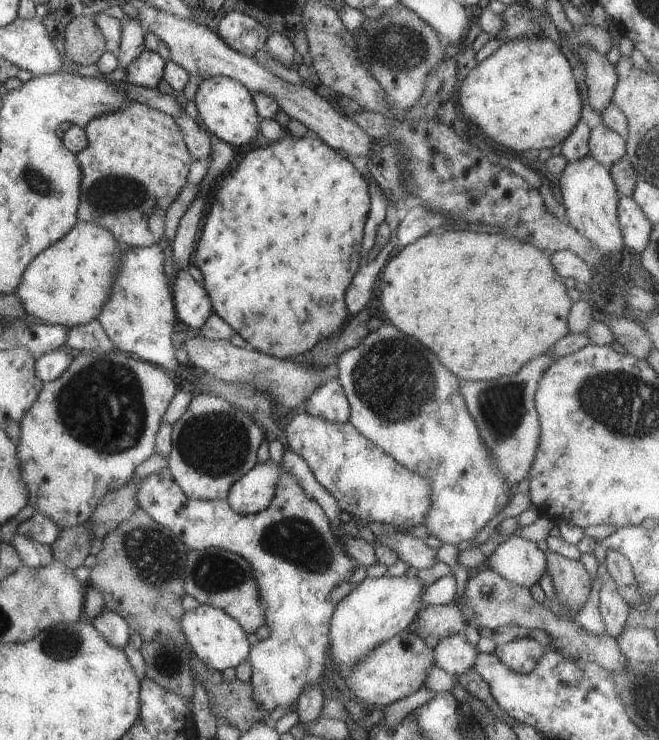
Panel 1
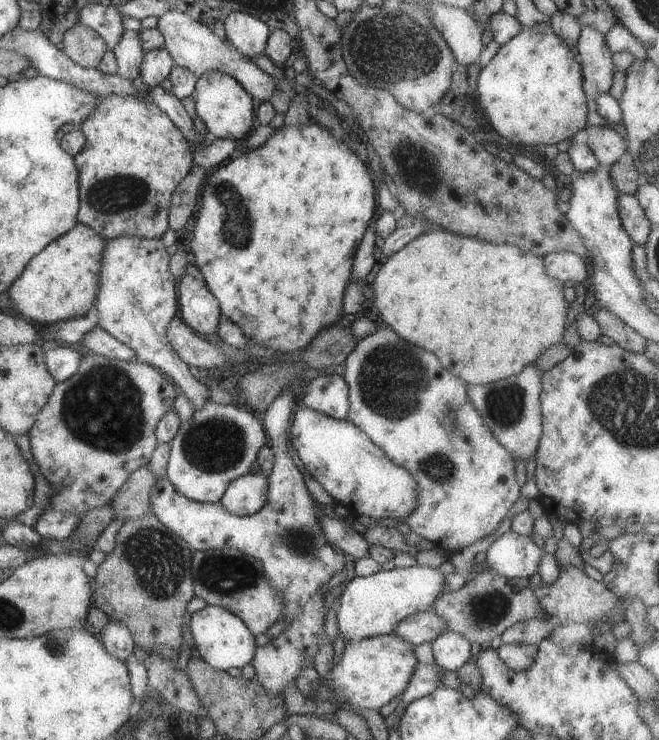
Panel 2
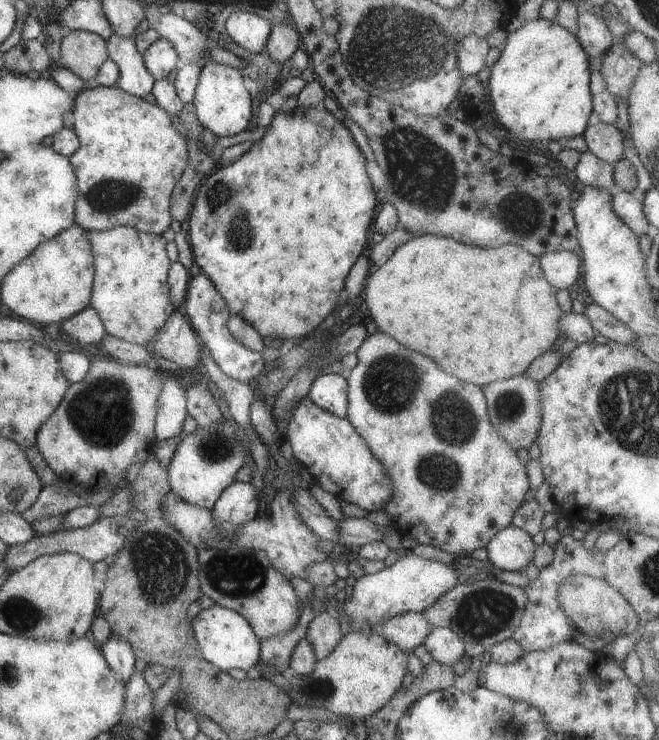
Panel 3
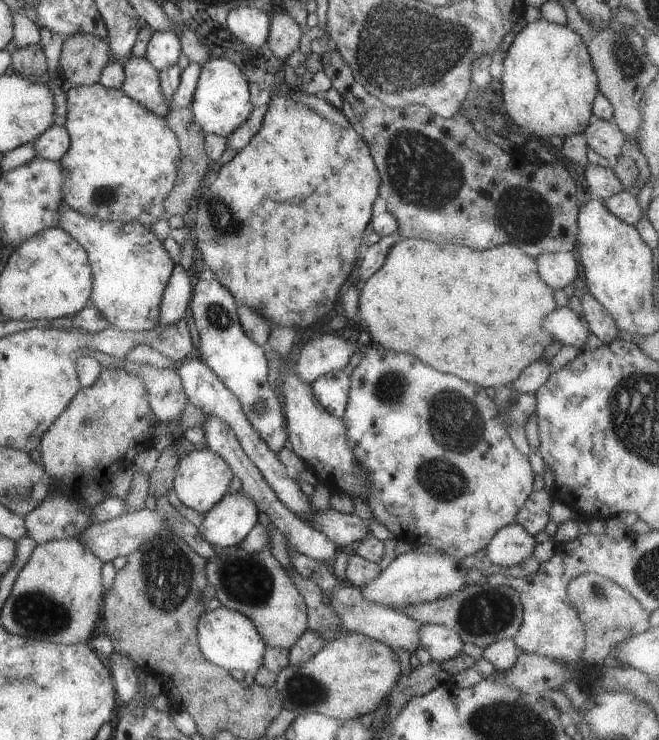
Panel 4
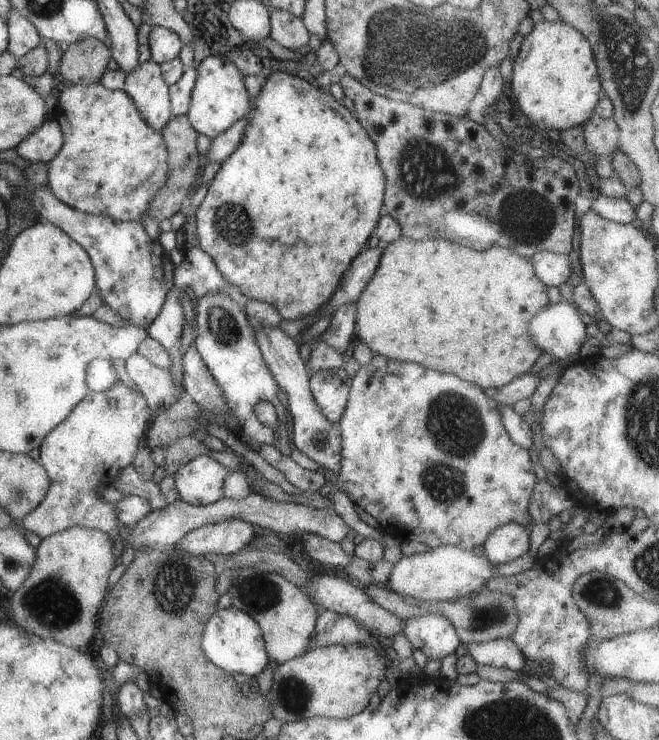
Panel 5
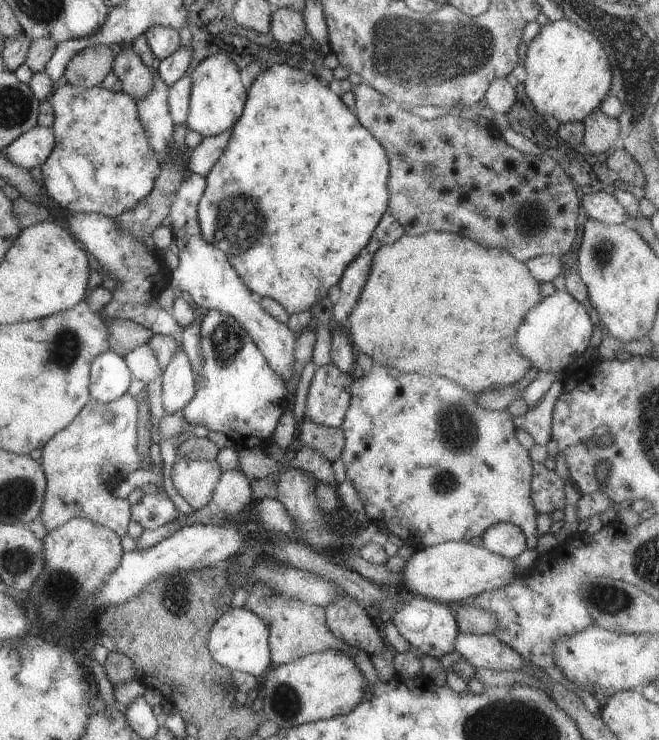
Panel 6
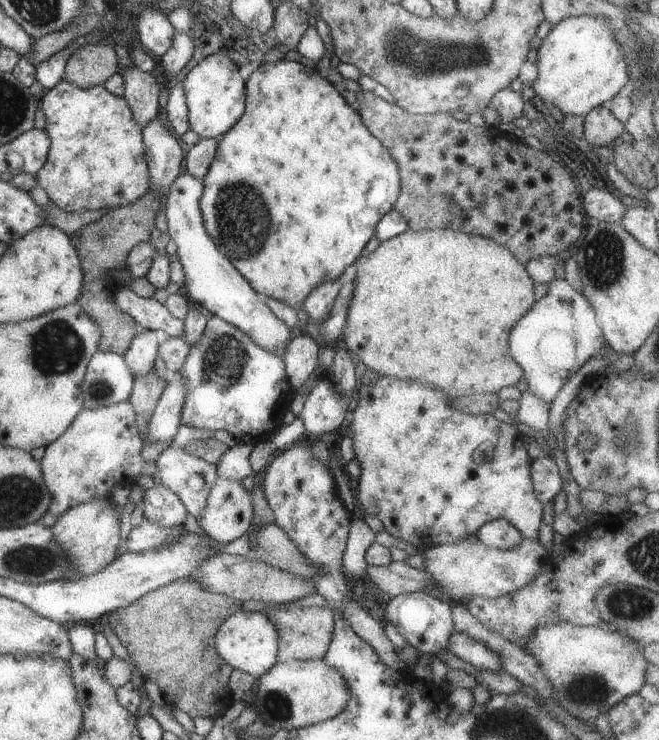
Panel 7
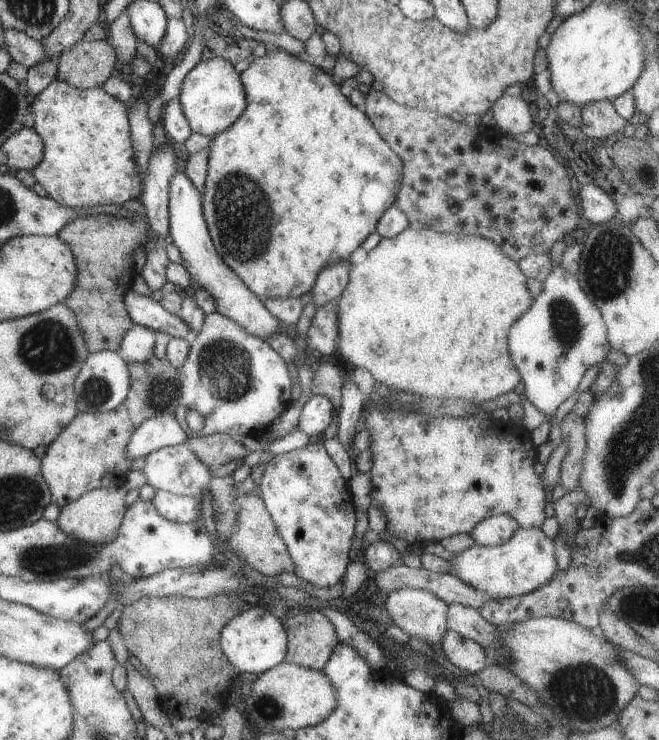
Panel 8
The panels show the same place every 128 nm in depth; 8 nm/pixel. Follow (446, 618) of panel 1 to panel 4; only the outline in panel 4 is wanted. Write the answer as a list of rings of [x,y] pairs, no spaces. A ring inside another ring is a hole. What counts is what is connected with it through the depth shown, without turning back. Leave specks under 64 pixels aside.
[[[341,582],[339,586],[330,591],[332,591],[332,594],[330,594],[329,604],[340,616],[340,622],[342,622],[345,632],[369,636],[387,644],[396,651],[406,649],[414,653],[420,647],[420,626],[422,624],[414,618],[406,616],[404,612],[399,610],[392,610],[392,608],[382,606],[382,604],[370,602],[365,596],[362,596],[361,588],[352,586],[348,582]]]

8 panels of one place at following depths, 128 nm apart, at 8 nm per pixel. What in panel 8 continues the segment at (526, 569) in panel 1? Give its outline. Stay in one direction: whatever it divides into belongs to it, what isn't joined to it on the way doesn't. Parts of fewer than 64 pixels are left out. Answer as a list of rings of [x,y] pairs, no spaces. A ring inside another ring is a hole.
[[[499,514],[482,520],[470,532],[472,540],[480,546],[505,543],[518,530],[519,524],[508,514]]]

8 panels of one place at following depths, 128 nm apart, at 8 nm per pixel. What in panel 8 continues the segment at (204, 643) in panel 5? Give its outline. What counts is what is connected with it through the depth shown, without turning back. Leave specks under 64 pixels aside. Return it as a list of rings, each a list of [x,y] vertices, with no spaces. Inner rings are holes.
[[[257,605],[238,613],[220,632],[220,644],[224,656],[241,673],[262,674],[285,661],[288,637],[284,625],[276,618],[269,607]]]

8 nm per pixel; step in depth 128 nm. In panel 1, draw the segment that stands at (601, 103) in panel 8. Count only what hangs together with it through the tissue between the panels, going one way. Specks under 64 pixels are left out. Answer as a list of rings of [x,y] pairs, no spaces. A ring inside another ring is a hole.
[[[593,122],[589,136],[589,155],[600,164],[610,167],[617,160],[625,158],[627,142],[599,122]]]

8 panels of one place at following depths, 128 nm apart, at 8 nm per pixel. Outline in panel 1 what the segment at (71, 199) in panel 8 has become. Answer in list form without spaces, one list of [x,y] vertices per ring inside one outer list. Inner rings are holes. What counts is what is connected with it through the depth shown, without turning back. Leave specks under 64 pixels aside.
[[[126,102],[122,110],[93,118],[83,127],[88,144],[76,158],[82,178],[77,220],[95,222],[106,227],[114,238],[127,247],[149,247],[165,234],[166,213],[187,183],[192,155],[173,116],[137,102]]]

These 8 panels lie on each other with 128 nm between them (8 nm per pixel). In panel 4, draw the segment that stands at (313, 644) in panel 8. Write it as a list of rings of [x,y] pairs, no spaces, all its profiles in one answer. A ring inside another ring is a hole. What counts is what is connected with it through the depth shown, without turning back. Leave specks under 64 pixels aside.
[[[239,545],[218,548],[216,558],[210,558],[206,563],[206,580],[216,589],[215,596],[223,607],[239,611],[254,623],[267,648],[270,646],[289,652],[298,638],[308,631],[307,606],[290,574],[280,565],[270,548],[264,546],[264,550],[252,554]]]

